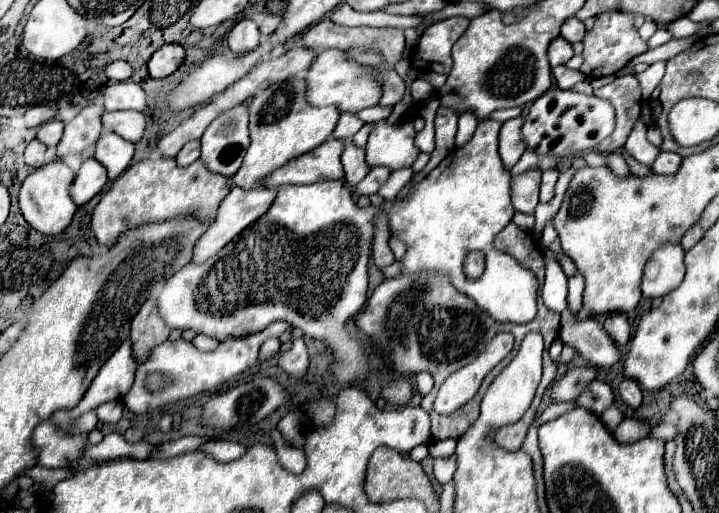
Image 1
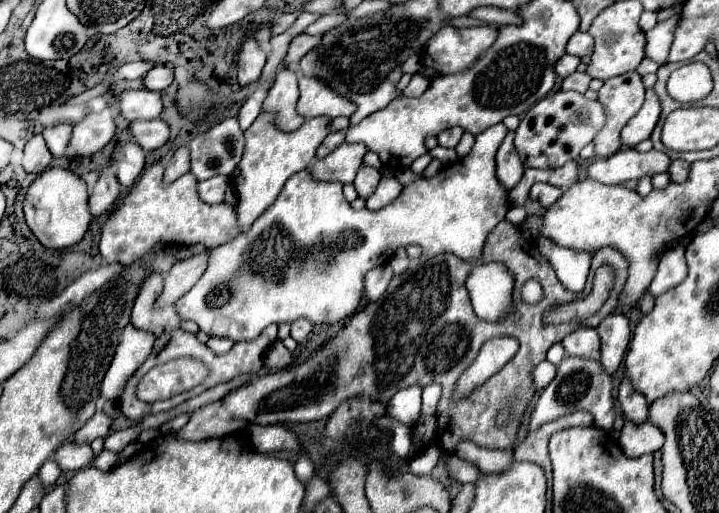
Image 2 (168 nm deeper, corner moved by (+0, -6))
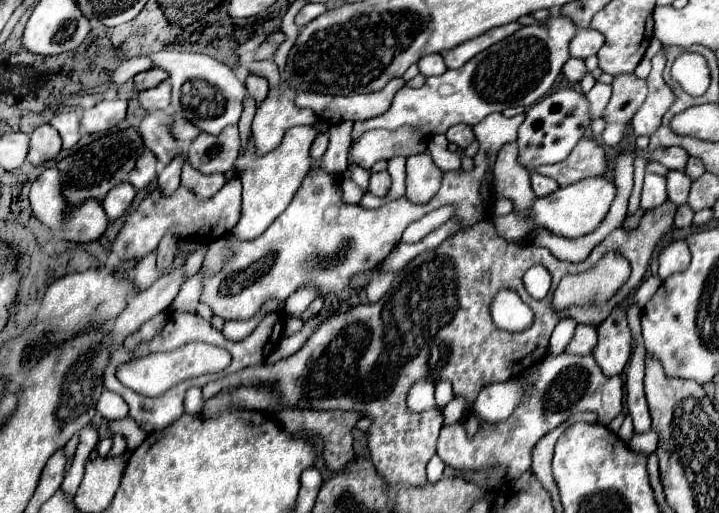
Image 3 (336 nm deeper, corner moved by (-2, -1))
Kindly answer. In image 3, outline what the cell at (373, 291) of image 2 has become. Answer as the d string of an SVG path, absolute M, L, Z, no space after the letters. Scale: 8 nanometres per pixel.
M378 273L378 275L374 275L372 283L366 287L368 299L370 299L372 303L376 303L376 301L378 301L378 299L380 299L388 289L390 289L392 279L394 279L392 273Z

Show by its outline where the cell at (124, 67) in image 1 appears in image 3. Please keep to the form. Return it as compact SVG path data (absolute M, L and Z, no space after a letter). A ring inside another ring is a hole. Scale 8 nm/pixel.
M160 51L152 53L150 59L172 75L172 111L194 123L198 129L220 135L224 127L238 125L244 111L244 99L248 97L246 85L236 73L214 57L200 53L180 53L180 51ZM184 85L184 95L182 95Z

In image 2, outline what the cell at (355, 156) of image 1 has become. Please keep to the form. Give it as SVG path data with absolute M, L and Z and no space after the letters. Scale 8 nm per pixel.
M362 166L356 174L356 180L354 180L354 188L358 192L360 198L368 198L374 188L378 186L380 182L380 172L376 168L370 168L370 166Z

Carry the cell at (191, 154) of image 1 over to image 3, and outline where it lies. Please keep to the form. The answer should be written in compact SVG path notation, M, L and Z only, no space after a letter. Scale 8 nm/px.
M176 157L170 165L164 167L164 171L158 175L158 187L162 195L172 195L180 187L180 169L182 169L184 159Z

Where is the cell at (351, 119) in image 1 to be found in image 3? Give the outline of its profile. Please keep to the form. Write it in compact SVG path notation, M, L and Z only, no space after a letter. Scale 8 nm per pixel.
M322 133L322 135L318 135L318 137L314 139L312 149L310 149L310 157L312 157L312 159L320 159L320 157L324 155L326 147L328 147L328 135Z

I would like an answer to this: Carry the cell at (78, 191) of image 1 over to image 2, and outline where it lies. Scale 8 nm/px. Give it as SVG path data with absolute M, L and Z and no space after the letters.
M112 170L102 172L102 176L98 176L98 180L94 182L92 190L90 190L90 200L88 200L88 208L92 216L100 216L104 212L110 212L114 208L114 202L120 196L122 186L118 184L116 176Z

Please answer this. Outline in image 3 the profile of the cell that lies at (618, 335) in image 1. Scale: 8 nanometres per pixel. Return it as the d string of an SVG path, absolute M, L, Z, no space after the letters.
M614 309L598 325L598 345L592 355L604 375L620 375L632 353L632 331L626 321L626 309Z

